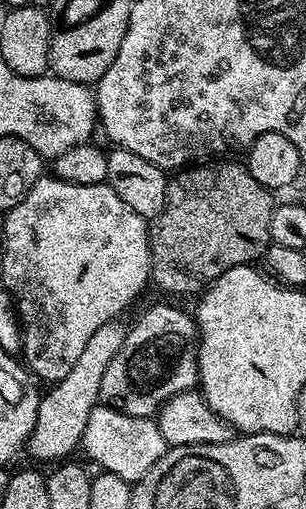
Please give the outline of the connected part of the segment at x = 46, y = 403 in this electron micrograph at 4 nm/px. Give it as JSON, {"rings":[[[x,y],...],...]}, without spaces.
{"rings":[[[115,319],[104,323],[104,327],[99,327],[88,339],[84,352],[80,354],[80,359],[76,359],[72,371],[63,381],[55,381],[49,386],[50,389],[41,394],[38,402],[38,414],[34,424],[34,434],[30,436],[28,442],[28,453],[38,461],[61,462],[75,448],[81,446],[84,427],[88,427],[88,415],[100,404],[100,379],[104,379],[104,371],[108,371],[108,363],[116,359],[116,351],[126,338],[127,326],[121,325],[121,320]]]}

